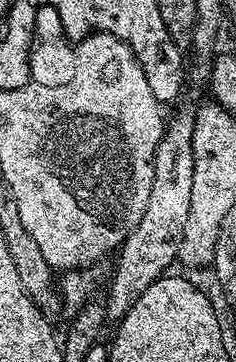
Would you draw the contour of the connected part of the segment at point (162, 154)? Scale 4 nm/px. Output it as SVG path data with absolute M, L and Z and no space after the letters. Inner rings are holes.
M190 108L180 109L167 118L164 126L164 138L158 143L158 151L154 155L154 183L150 183L150 199L146 199L146 211L142 211L142 219L138 219L138 227L130 231L118 250L120 258L116 261L116 274L112 277L112 286L108 289L107 316L118 323L134 307L138 295L150 287L159 277L165 276L168 269L178 261L178 247L182 243L182 235L186 231L186 215L190 215L190 194L194 191L194 127L196 114Z

